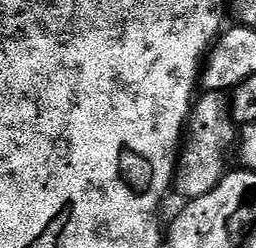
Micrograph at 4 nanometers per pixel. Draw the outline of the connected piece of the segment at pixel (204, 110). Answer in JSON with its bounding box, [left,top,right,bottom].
[174,92,237,201]

